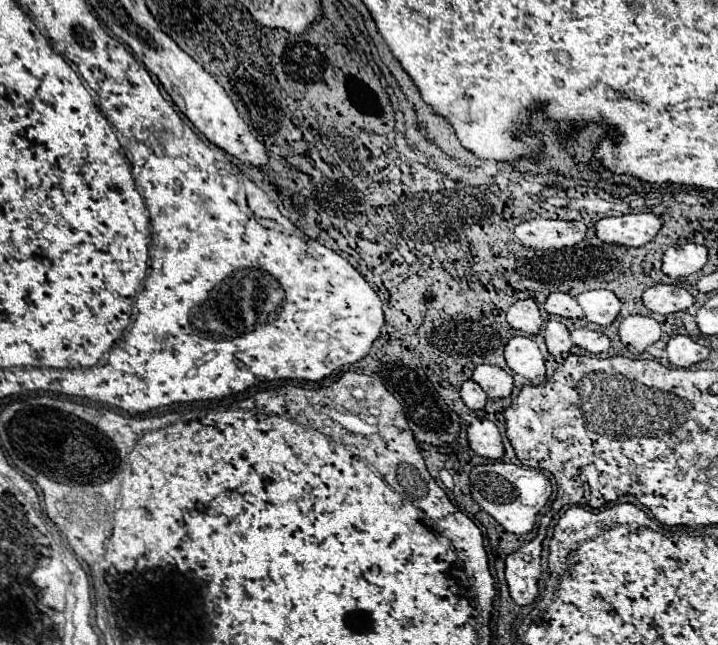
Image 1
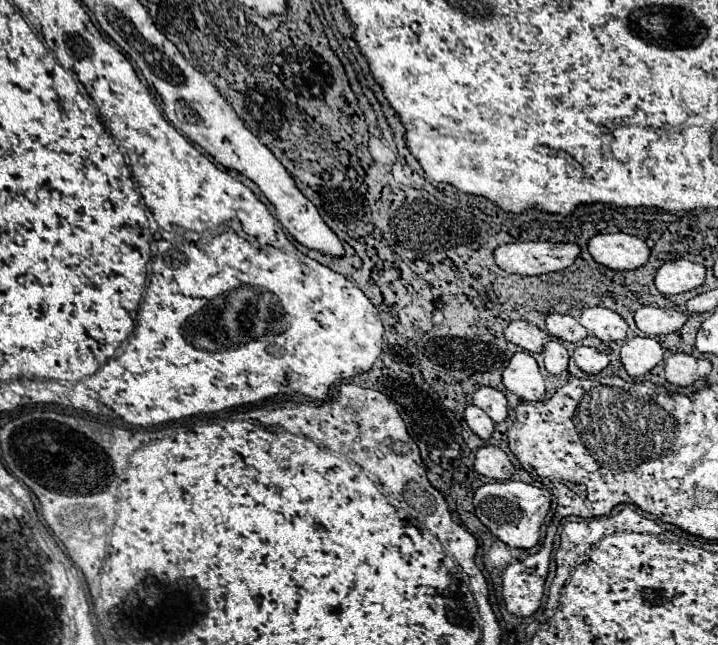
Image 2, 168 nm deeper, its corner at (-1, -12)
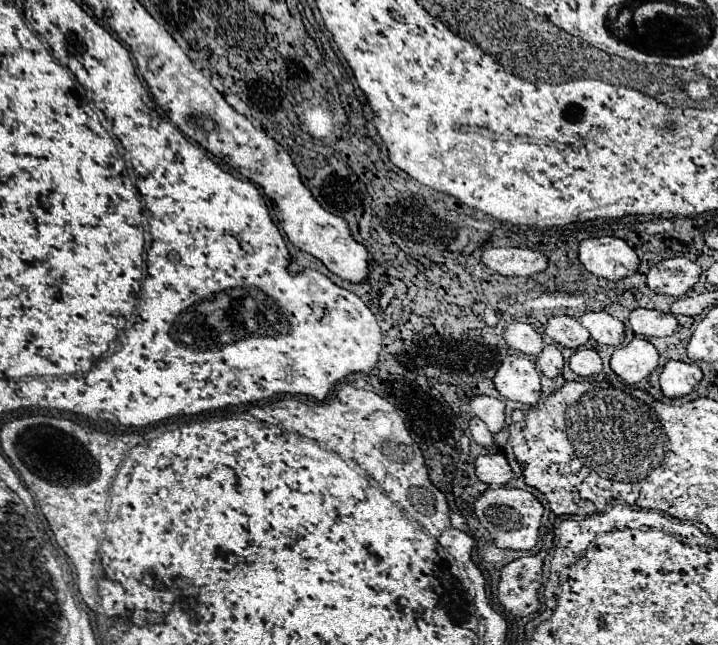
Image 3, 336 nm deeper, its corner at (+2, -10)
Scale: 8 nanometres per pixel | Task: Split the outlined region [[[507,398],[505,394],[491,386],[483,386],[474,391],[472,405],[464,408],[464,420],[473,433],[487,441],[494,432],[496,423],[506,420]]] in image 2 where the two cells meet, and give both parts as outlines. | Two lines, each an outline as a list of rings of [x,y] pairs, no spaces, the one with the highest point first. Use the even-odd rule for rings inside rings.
[[[483,386],[474,391],[472,397],[472,405],[481,408],[491,420],[495,423],[506,420],[507,412],[507,398],[505,394],[491,386]]]
[[[475,405],[467,406],[467,408],[464,408],[464,417],[464,420],[467,421],[473,433],[485,441],[487,441],[491,433],[494,432],[496,423],[493,422],[481,408]]]

